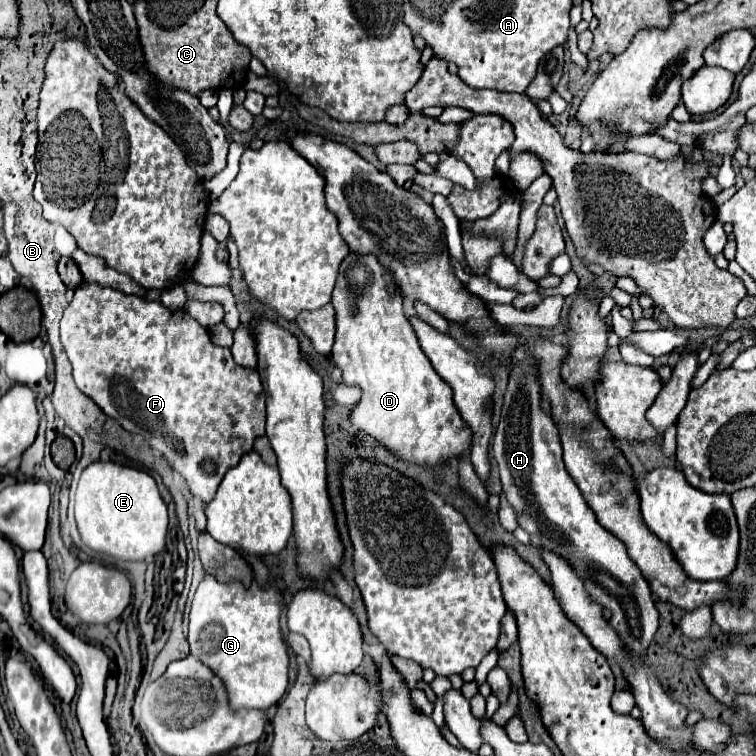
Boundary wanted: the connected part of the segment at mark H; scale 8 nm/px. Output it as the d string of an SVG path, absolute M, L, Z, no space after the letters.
M523 361L509 373L501 421L493 439L493 455L499 465L505 497L515 509L519 527L531 535L533 543L573 565L589 597L611 611L609 625L617 631L627 651L631 651L631 657L643 661L659 627L651 589L639 567L629 559L625 545L597 523L593 509L563 465L559 431L551 415L541 411L539 403L541 395L535 373L529 369L529 361Z

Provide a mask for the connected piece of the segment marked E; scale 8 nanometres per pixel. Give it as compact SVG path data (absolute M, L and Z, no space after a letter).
M95 461L81 473L75 493L75 519L81 541L97 551L123 561L147 561L165 551L169 515L157 483L145 471L111 461Z

